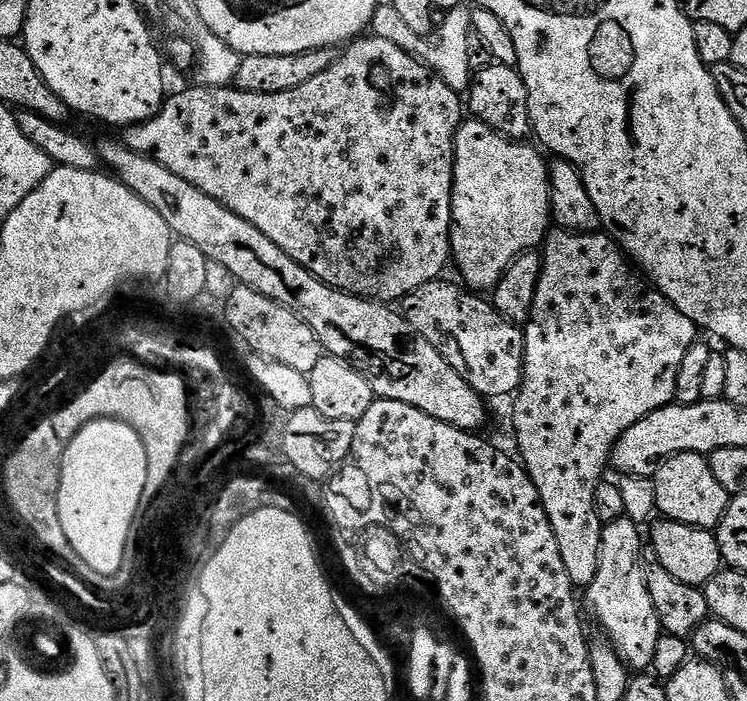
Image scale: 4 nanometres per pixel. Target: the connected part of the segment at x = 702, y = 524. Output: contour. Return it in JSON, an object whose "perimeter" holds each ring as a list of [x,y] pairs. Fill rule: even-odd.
{"perimeter":[[[696,452],[668,457],[656,469],[652,485],[656,495],[656,512],[661,517],[682,522],[686,526],[715,530],[728,509],[729,494],[722,490],[718,478],[714,478],[714,470],[710,470],[708,465],[708,456],[699,456]]]}

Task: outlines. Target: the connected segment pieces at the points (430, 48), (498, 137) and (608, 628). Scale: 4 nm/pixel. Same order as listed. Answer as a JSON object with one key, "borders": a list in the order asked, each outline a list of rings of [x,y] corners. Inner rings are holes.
{"borders":[[[[384,2],[377,5],[375,14],[372,16],[370,30],[373,35],[386,39],[386,42],[393,42],[416,59],[423,61],[451,89],[463,93],[471,87],[474,75],[474,67],[472,68],[470,60],[470,42],[472,43],[473,35],[472,8],[462,2],[452,7],[450,12],[445,13],[444,20],[441,26],[439,23],[439,26],[433,29],[431,36],[422,36],[410,29],[391,3]]],[[[475,118],[465,119],[456,135],[452,183],[452,260],[454,268],[456,264],[460,271],[459,279],[477,294],[495,289],[506,269],[522,253],[539,249],[550,231],[549,161],[540,157],[539,147],[531,148],[530,145],[506,138]]],[[[624,515],[603,525],[600,530],[600,545],[598,546],[598,574],[594,574],[594,582],[590,582],[586,589],[588,608],[594,619],[600,623],[605,632],[607,643],[620,655],[620,661],[632,670],[648,670],[653,667],[656,659],[656,646],[662,639],[662,629],[658,622],[658,614],[654,610],[654,602],[650,602],[650,590],[646,590],[644,569],[640,560],[640,532],[638,525]]]]}

